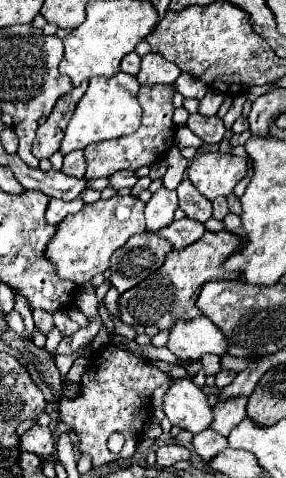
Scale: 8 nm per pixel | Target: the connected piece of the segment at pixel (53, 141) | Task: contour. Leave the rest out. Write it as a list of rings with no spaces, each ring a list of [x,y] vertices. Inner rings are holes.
[[[84,80],[77,89],[73,89],[71,93],[63,95],[59,99],[59,103],[55,103],[53,113],[47,117],[47,121],[37,129],[37,137],[33,141],[33,155],[37,159],[49,159],[55,151],[59,151],[61,147],[61,139],[65,135],[65,127],[75,111],[77,101],[83,97],[85,89],[88,88],[89,81]]]

